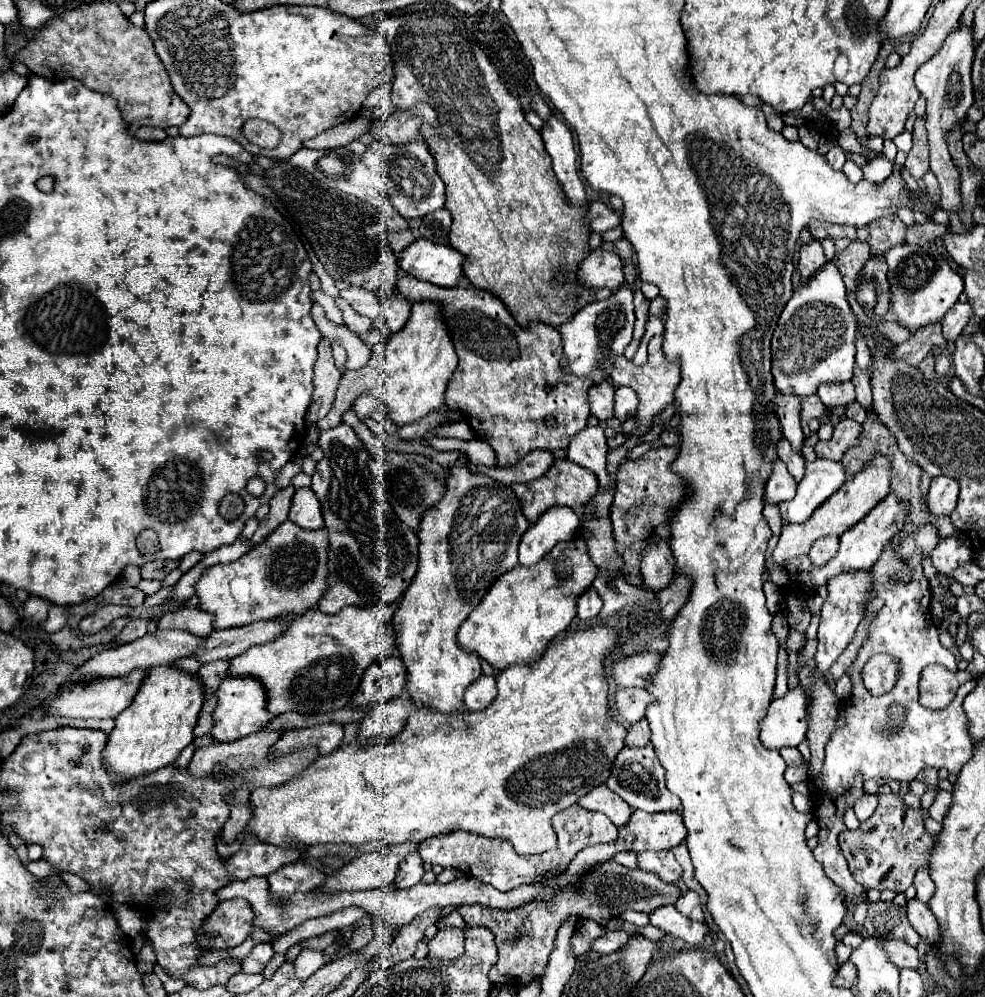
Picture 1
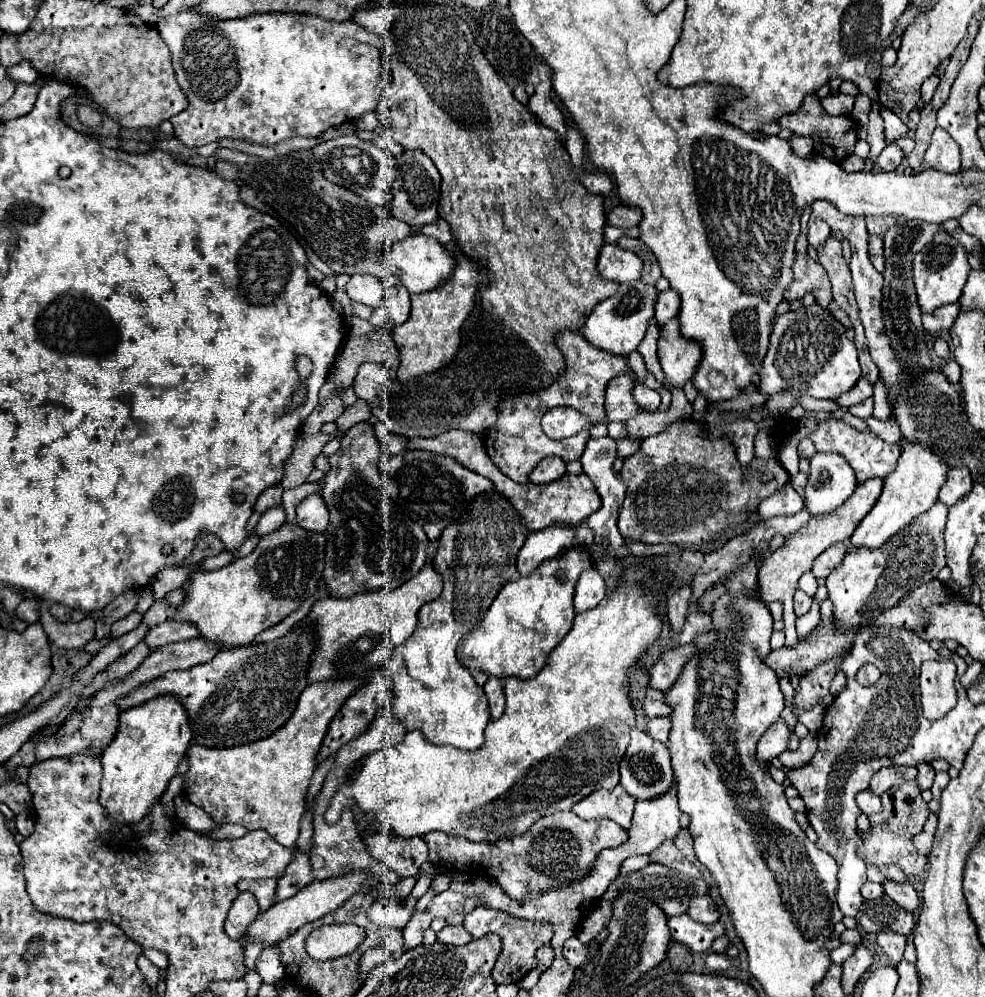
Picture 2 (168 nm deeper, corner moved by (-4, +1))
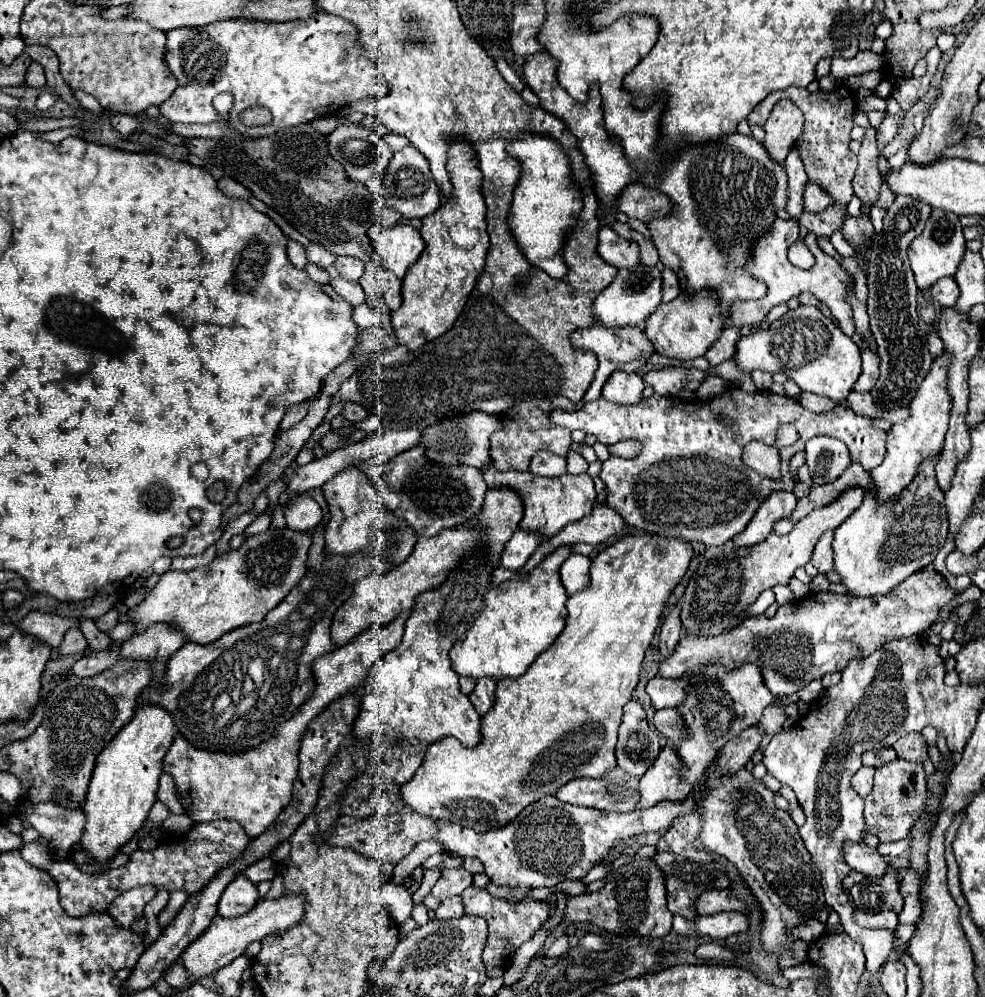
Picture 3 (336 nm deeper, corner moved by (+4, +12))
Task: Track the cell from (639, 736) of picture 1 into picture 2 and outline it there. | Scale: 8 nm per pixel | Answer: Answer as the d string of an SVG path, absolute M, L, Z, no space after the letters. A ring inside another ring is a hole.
M650 718L646 732L648 732L650 738L656 738L658 742L666 742L668 740L668 732L670 732L668 718Z

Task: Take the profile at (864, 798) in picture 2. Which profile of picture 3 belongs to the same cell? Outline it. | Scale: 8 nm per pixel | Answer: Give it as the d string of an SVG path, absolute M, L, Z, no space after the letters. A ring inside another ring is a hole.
M860 767L858 773L852 777L852 787L860 797L866 797L872 791L874 781L874 769L872 767Z

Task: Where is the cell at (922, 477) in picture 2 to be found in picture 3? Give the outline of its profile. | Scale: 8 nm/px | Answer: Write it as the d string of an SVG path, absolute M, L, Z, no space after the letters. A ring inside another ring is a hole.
M944 353L934 359L930 373L924 377L924 383L920 383L920 389L916 397L910 403L910 417L902 423L892 425L888 433L888 451L884 461L872 469L872 481L874 481L874 493L886 501L894 499L894 495L902 493L914 479L916 467L920 461L934 457L944 447L944 435L948 431L948 417L952 409L952 399L948 399L948 379L944 379Z

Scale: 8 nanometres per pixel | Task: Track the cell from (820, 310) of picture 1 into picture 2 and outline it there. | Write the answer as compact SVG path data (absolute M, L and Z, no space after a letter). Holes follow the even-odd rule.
M814 302L812 306L788 310L776 318L770 348L760 368L760 392L772 396L782 390L798 390L814 398L834 400L842 392L848 392L860 376L856 346L846 338L846 328L828 308Z

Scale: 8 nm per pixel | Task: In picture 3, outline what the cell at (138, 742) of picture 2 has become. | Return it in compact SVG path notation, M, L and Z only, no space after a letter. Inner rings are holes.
M138 705L136 717L100 753L86 793L86 823L80 837L80 845L90 855L90 859L108 863L144 825L148 811L156 801L162 759L176 733L178 729L168 711L158 705Z

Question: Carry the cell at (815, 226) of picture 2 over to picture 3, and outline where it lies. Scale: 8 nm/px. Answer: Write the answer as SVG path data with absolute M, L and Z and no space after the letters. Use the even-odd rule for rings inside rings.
M808 181L804 191L804 211L818 213L818 211L824 211L828 205L832 205L832 199L828 199L828 193L822 187L816 187L816 183Z

